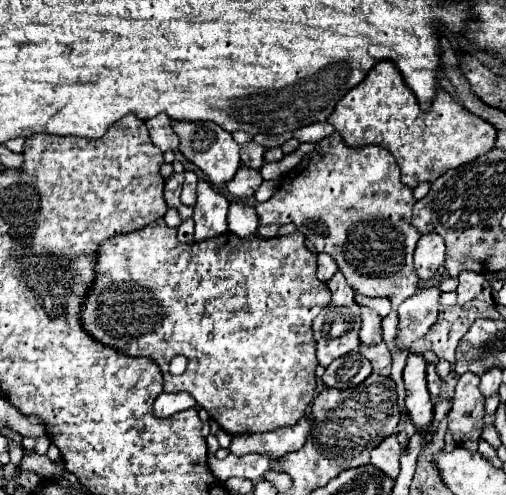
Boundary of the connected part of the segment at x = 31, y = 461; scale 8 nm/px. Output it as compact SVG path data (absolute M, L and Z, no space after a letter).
M26 452L20 466L20 470L30 470L30 472L36 472L40 478L56 478L56 476L62 476L62 466L56 466L48 460L48 456L38 456L34 452Z

